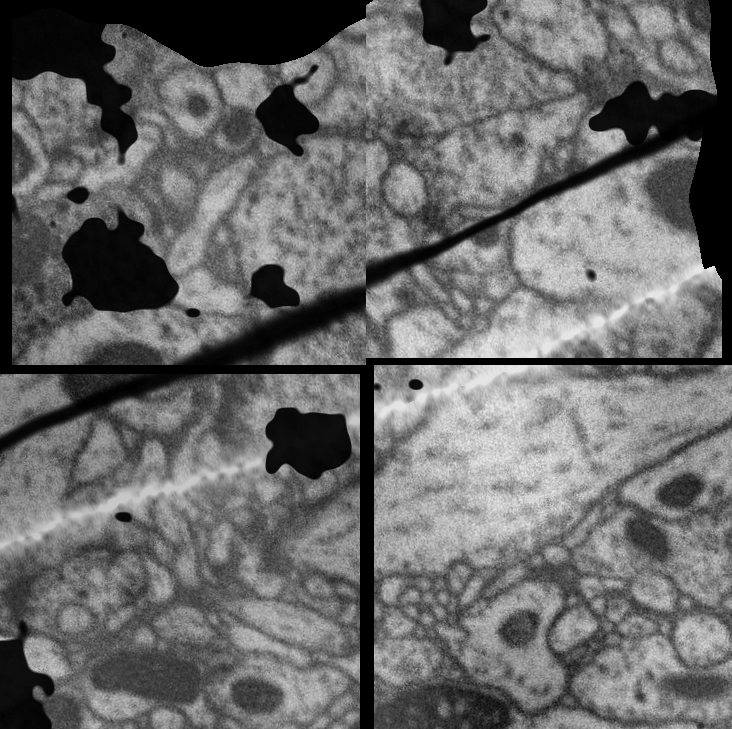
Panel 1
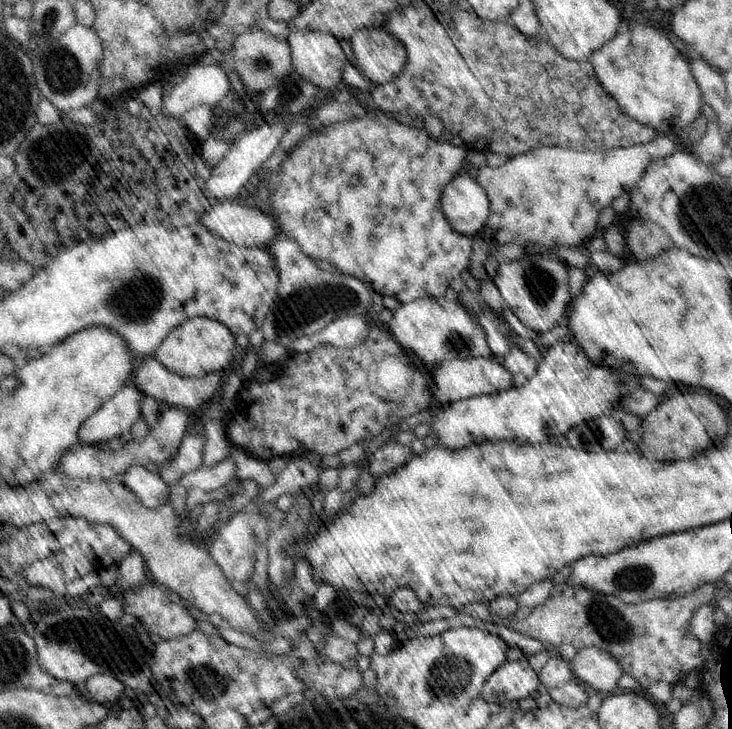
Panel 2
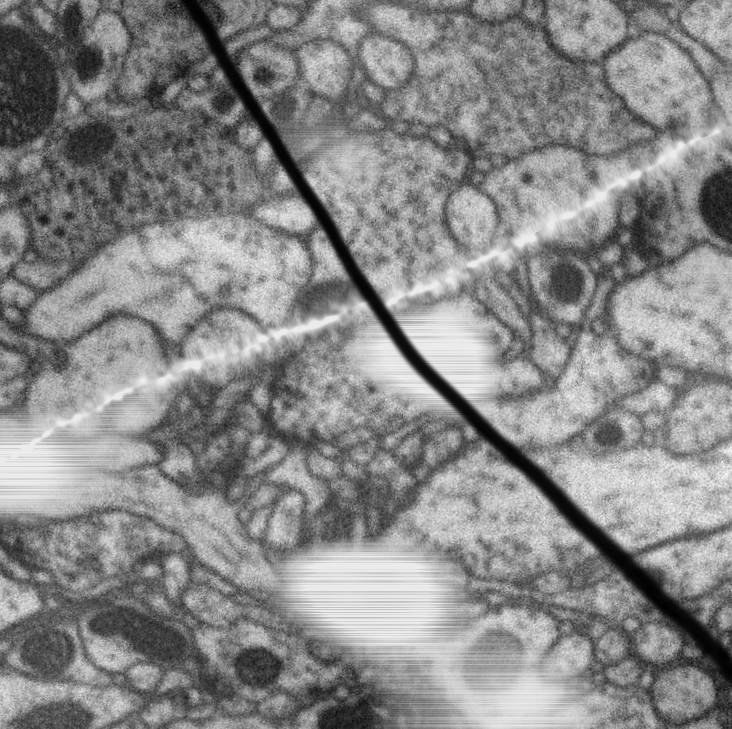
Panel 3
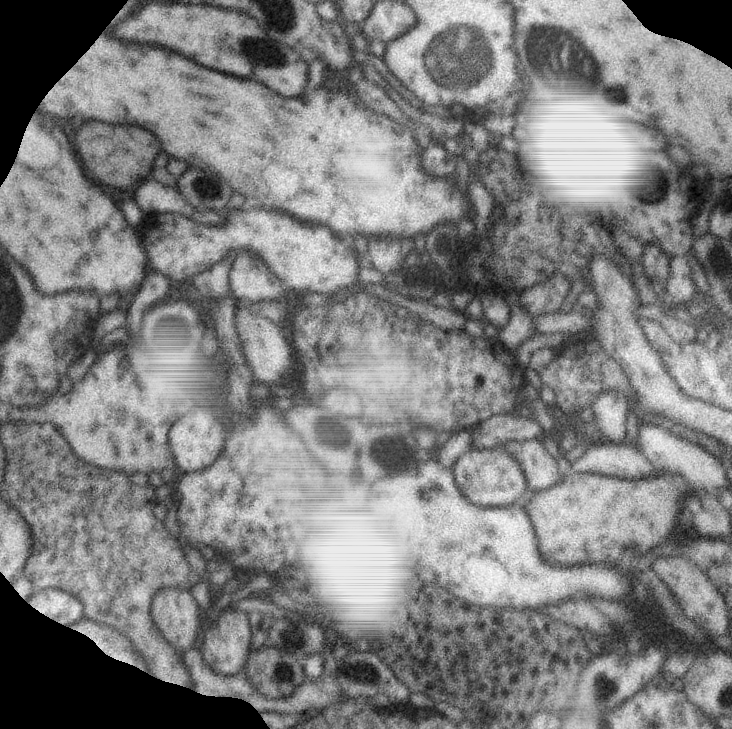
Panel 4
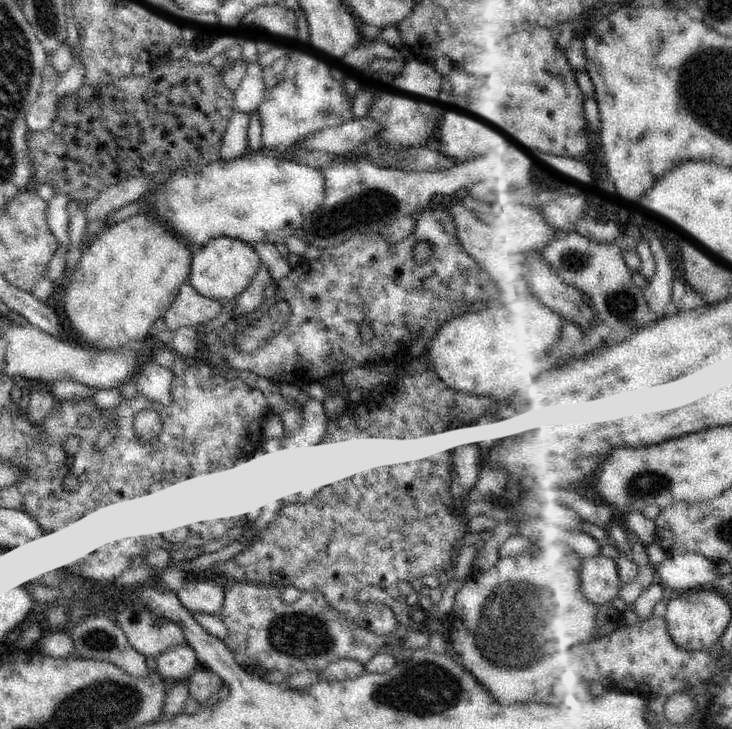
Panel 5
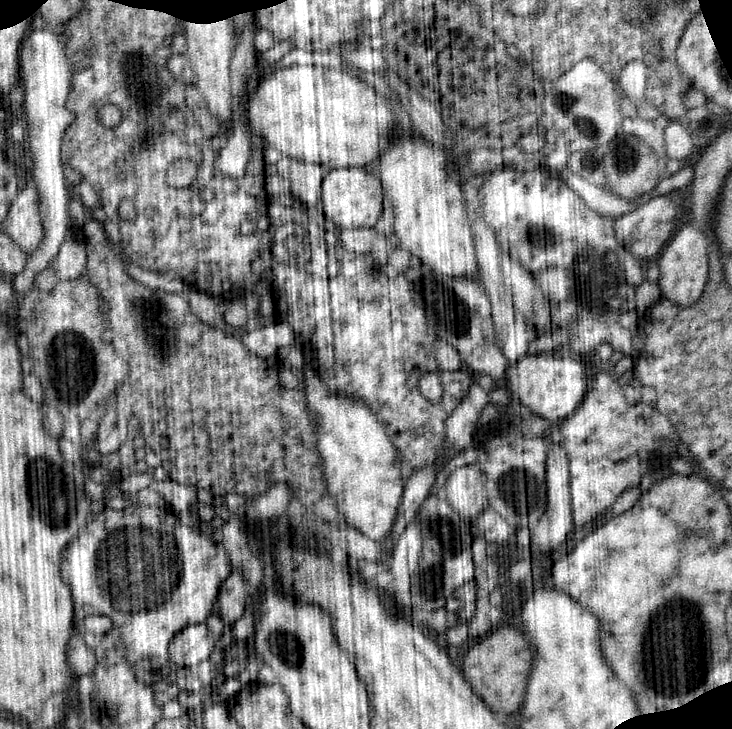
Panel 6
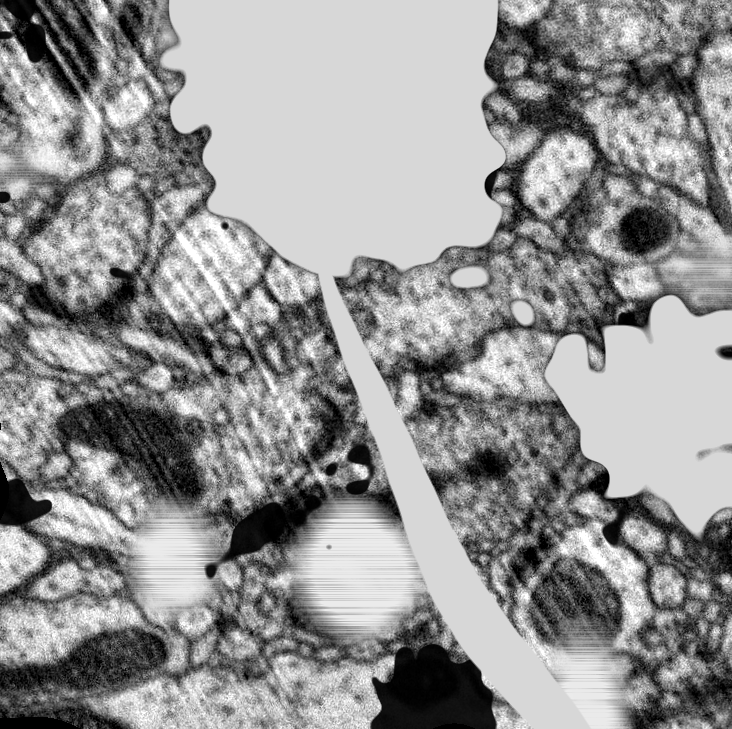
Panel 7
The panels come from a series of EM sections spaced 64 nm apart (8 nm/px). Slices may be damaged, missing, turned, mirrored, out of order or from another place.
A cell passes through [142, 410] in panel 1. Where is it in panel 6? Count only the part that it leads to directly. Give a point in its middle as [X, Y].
[305, 180]

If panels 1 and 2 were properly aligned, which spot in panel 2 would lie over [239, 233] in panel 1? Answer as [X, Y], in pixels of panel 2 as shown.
[273, 171]

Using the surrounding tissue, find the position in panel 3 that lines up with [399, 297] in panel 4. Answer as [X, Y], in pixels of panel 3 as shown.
[415, 429]

